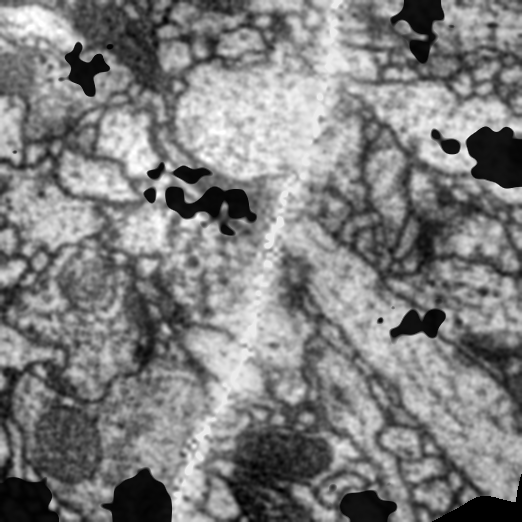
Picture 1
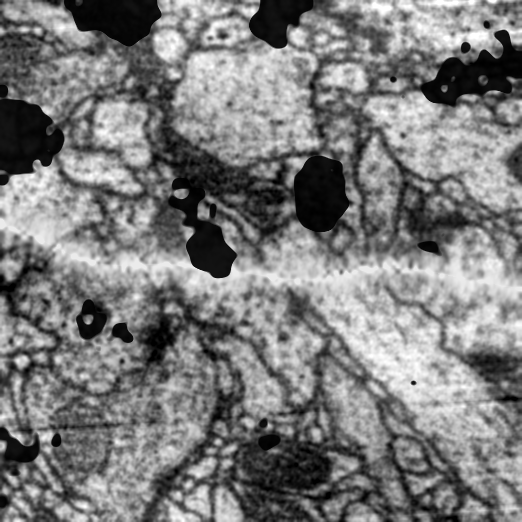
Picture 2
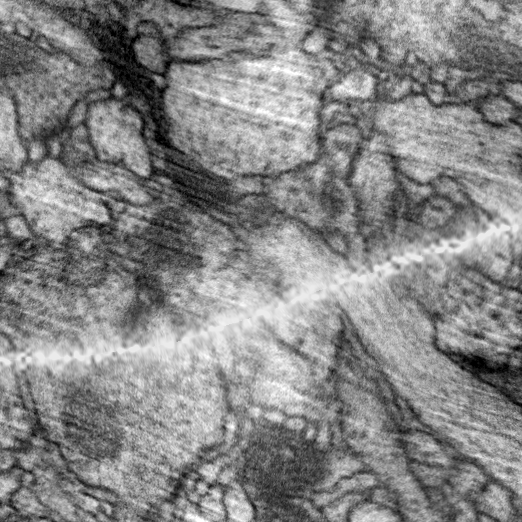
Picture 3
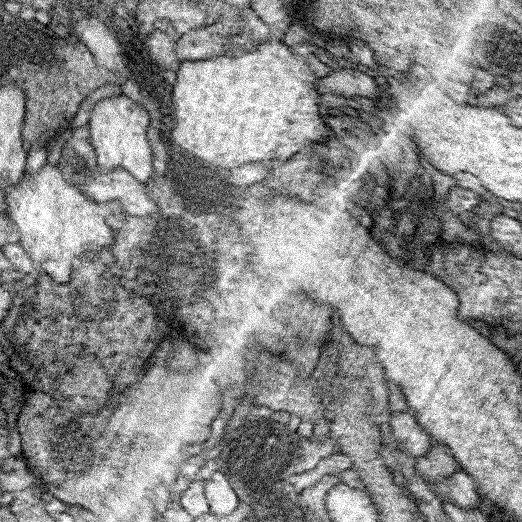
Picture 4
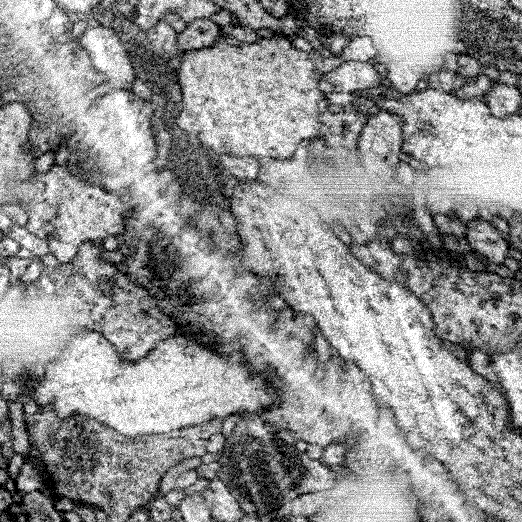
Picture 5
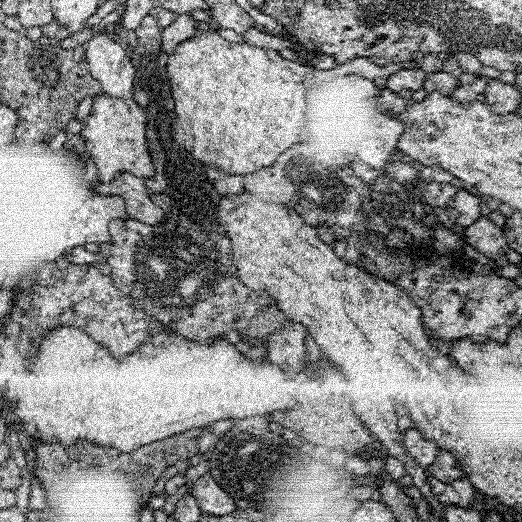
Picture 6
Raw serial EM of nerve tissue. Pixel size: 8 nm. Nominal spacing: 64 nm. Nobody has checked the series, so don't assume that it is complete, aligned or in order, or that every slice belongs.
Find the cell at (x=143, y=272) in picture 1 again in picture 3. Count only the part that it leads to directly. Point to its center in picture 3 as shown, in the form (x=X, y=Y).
(x=120, y=250)

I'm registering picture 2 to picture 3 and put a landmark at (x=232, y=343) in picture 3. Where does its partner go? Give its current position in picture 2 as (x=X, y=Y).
(x=234, y=372)

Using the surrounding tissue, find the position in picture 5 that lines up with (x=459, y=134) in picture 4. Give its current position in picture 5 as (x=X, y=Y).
(x=442, y=128)

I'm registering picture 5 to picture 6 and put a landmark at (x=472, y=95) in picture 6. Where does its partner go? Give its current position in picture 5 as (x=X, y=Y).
(x=470, y=95)

